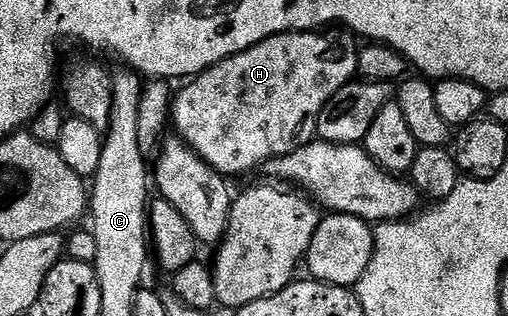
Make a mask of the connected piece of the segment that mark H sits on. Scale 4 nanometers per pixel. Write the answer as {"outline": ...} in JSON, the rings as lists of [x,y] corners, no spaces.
{"outline":[[[315,30],[312,32],[281,32],[275,36],[269,36],[264,42],[252,46],[235,56],[229,56],[226,60],[221,60],[219,64],[213,64],[205,72],[193,77],[189,81],[187,88],[177,89],[173,97],[172,124],[178,127],[177,135],[189,144],[204,162],[221,172],[227,178],[242,176],[245,172],[250,172],[253,168],[261,169],[269,160],[275,160],[281,156],[292,154],[292,150],[300,150],[304,145],[311,144],[318,135],[318,123],[320,114],[328,106],[328,102],[343,88],[345,84],[351,83],[358,76],[358,53],[360,51],[359,41],[353,32],[349,30]]]}

